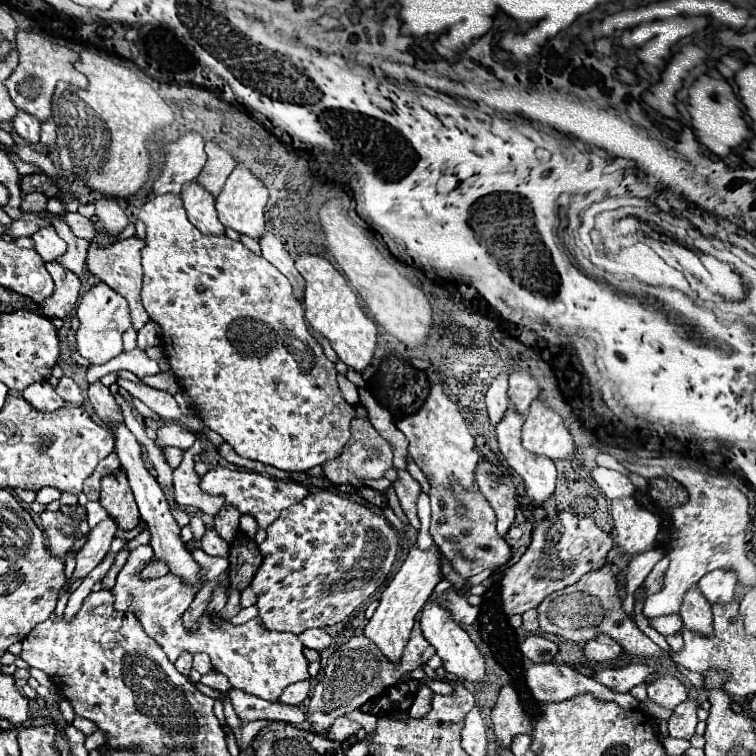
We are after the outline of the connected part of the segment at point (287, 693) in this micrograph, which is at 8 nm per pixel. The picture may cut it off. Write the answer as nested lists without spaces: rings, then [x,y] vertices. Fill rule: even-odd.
[[[296,682],[296,684],[290,684],[284,692],[282,692],[282,696],[280,696],[280,702],[284,702],[284,704],[302,704],[308,696],[300,696],[300,688],[304,688],[304,690],[308,690],[310,688],[310,682],[306,684],[306,686],[300,686],[300,682]]]

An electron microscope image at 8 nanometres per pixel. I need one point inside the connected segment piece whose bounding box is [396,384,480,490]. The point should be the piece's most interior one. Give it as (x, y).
(438, 441)

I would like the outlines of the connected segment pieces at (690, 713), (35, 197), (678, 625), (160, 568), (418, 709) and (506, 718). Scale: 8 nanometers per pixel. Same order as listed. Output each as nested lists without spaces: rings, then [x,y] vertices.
[[[686,700],[674,708],[674,714],[668,720],[670,736],[684,738],[684,740],[690,740],[694,736],[694,728],[698,724],[696,708],[698,708],[696,700]]]
[[[36,192],[24,194],[22,212],[42,212],[42,210],[46,210],[46,204],[48,204],[48,200],[44,194],[36,194]]]
[[[680,614],[660,616],[660,618],[652,618],[650,626],[658,630],[662,636],[668,636],[668,634],[676,634],[682,630],[682,619]]]
[[[150,562],[150,564],[140,572],[140,576],[146,578],[146,580],[150,580],[150,578],[164,576],[164,574],[168,574],[168,572],[170,572],[170,568],[168,568],[164,562]]]
[[[426,684],[420,686],[420,690],[416,694],[416,700],[414,700],[412,708],[410,708],[410,716],[424,718],[430,712],[430,698],[434,698],[434,692]]]
[[[504,686],[500,690],[498,702],[492,710],[492,724],[494,724],[494,732],[502,748],[510,748],[514,736],[530,734],[532,730],[530,720],[524,714],[518,702],[518,694],[512,686]]]

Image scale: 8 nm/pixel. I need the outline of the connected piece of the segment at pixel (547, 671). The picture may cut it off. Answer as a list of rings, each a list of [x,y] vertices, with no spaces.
[[[554,662],[532,664],[532,666],[526,670],[526,684],[528,684],[532,696],[534,696],[538,702],[562,702],[562,700],[570,700],[570,698],[580,696],[580,694],[592,694],[592,696],[598,698],[598,700],[616,702],[618,706],[622,706],[622,708],[626,708],[626,710],[632,710],[632,708],[638,708],[638,706],[640,706],[640,702],[638,702],[636,698],[632,698],[628,692],[626,692],[626,694],[612,692],[612,690],[608,690],[606,686],[598,684],[592,676],[578,674],[574,668],[570,668],[570,666],[566,666],[566,664],[554,664]]]

